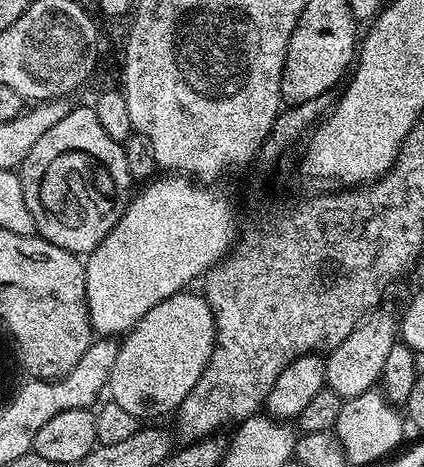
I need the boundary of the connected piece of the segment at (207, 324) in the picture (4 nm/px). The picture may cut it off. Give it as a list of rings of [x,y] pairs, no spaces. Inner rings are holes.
[[[185,290],[164,299],[153,310],[148,311],[119,343],[118,357],[111,368],[108,387],[111,401],[138,420],[173,413],[197,384],[202,370],[212,357],[215,344],[216,320],[201,293],[194,294],[192,290]]]

